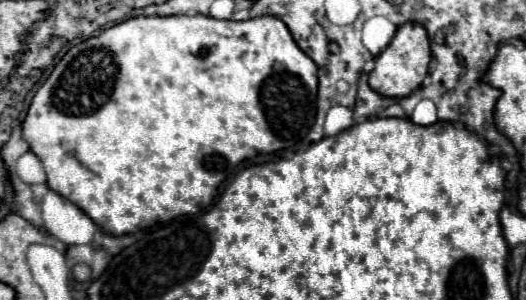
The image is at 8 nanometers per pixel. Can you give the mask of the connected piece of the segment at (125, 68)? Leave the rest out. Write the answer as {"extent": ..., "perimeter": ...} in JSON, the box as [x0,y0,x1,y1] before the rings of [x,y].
{"extent":[23,16,317,236],"perimeter":[[[135,16],[135,18],[129,18],[125,22],[119,22],[111,28],[105,28],[101,34],[93,36],[93,38],[87,38],[83,40],[81,44],[75,44],[67,50],[67,54],[59,60],[59,64],[53,68],[51,76],[45,80],[45,84],[37,90],[37,94],[33,96],[31,100],[31,106],[27,110],[27,116],[25,116],[25,122],[23,122],[23,138],[27,140],[31,152],[41,160],[45,172],[47,172],[47,186],[51,190],[55,190],[57,194],[61,194],[63,198],[67,198],[69,202],[81,206],[81,210],[85,210],[89,214],[89,218],[93,218],[93,222],[103,228],[107,234],[113,234],[113,236],[123,236],[123,234],[131,234],[131,232],[138,232],[147,228],[150,228],[157,223],[168,222],[177,218],[177,216],[195,216],[195,214],[201,214],[205,212],[211,202],[215,200],[217,192],[219,192],[219,186],[221,182],[231,176],[231,172],[237,170],[237,166],[247,160],[247,158],[253,158],[255,154],[271,154],[271,152],[277,152],[277,150],[285,150],[285,148],[291,148],[295,142],[299,142],[301,138],[307,136],[307,132],[311,130],[313,122],[315,122],[315,112],[317,112],[317,66],[313,64],[313,60],[297,46],[297,42],[293,40],[289,28],[275,16],[259,16],[259,18],[251,18],[251,20],[245,20],[245,22],[235,22],[235,20],[215,20],[211,16]]]}

